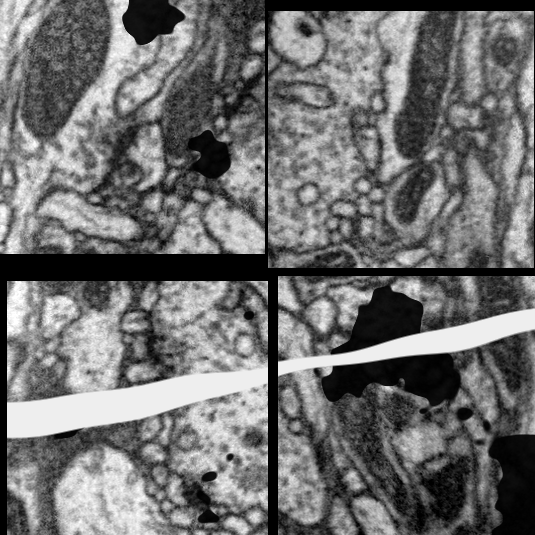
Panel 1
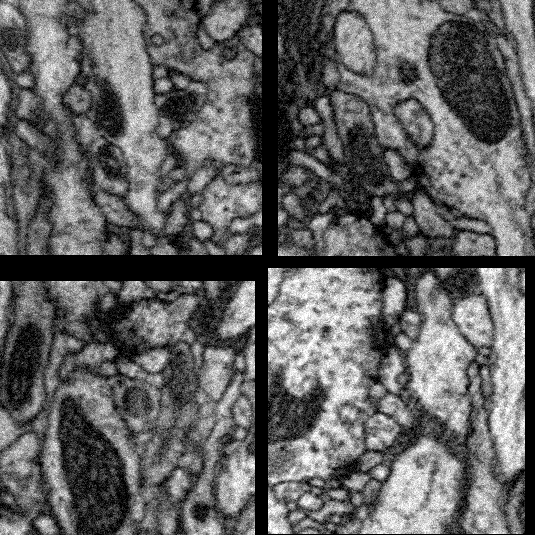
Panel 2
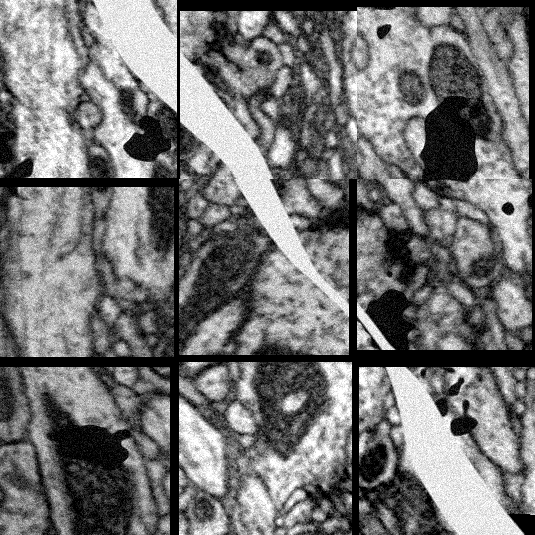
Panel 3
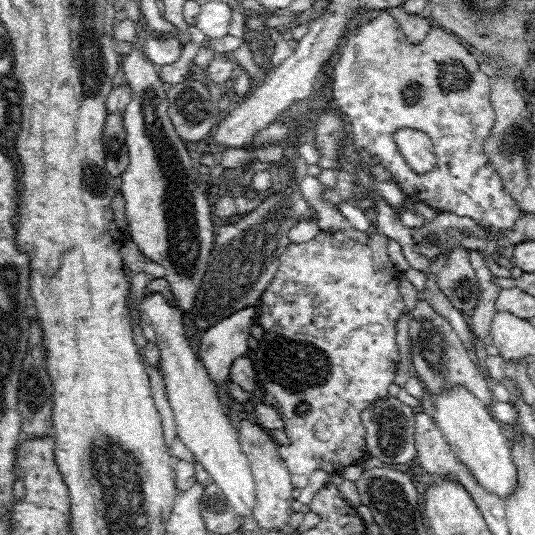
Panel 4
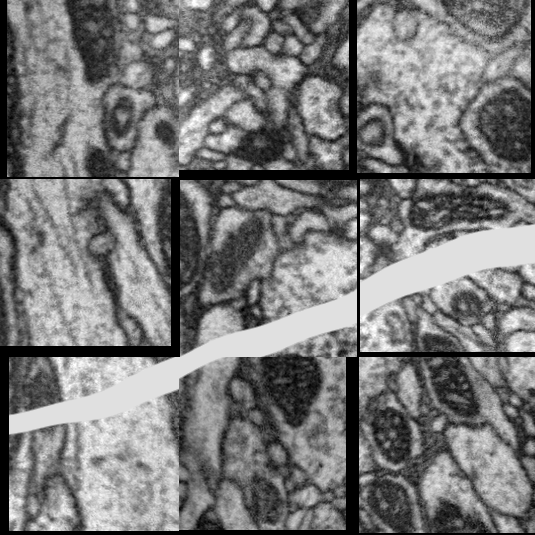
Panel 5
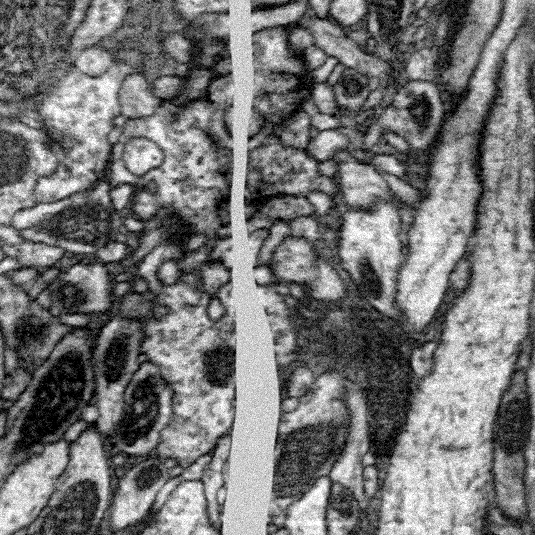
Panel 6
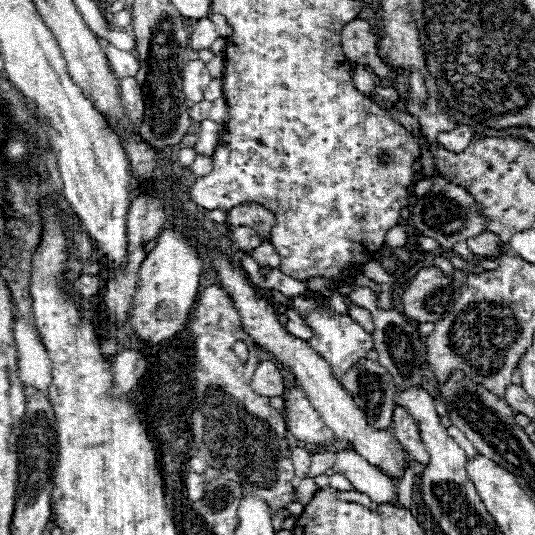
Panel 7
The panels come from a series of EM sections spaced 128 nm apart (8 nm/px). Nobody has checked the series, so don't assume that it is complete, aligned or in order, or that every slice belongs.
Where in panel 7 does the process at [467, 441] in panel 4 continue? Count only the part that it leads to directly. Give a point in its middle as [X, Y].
[521, 522]

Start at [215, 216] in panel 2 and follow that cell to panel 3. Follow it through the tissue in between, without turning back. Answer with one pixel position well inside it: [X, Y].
[217, 214]

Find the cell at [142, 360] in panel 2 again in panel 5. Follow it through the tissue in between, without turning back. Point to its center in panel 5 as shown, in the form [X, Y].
[135, 334]

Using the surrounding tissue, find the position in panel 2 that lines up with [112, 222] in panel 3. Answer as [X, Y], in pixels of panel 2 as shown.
[124, 193]

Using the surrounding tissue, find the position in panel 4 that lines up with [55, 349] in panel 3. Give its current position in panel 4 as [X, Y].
[90, 322]

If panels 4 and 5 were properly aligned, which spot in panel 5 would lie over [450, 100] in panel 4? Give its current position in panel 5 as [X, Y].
[441, 74]

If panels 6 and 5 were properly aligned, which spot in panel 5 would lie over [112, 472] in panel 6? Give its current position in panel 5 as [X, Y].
[415, 476]

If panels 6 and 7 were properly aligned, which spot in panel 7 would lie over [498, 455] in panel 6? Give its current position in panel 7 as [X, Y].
[47, 455]

